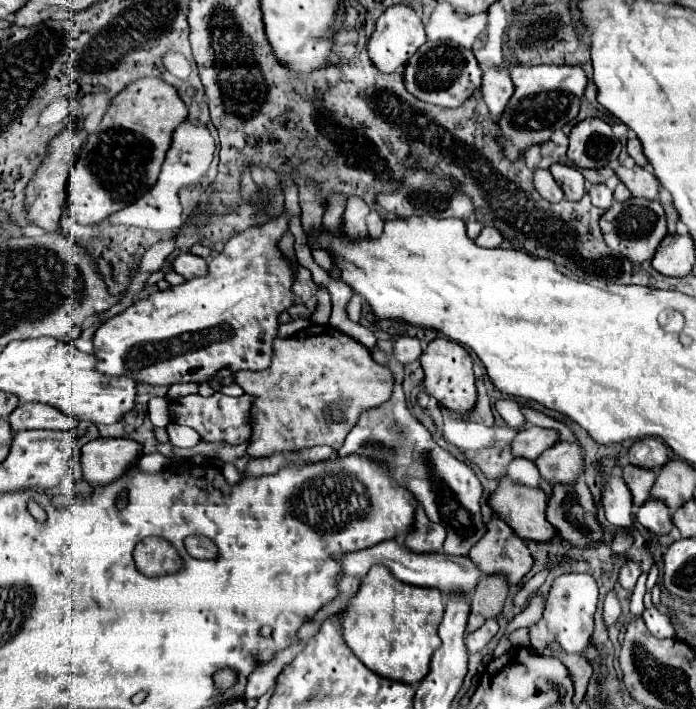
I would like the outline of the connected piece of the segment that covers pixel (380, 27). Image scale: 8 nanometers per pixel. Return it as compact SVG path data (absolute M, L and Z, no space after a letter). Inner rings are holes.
M396 4L390 6L376 22L376 30L372 32L366 48L368 48L368 56L374 62L374 66L382 72L400 72L408 58L426 42L426 34L424 34L424 26L422 20L418 18L418 14L406 6L406 4Z

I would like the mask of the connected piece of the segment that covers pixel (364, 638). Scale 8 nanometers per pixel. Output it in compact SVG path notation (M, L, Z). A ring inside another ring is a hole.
M374 566L362 578L360 590L348 600L346 608L338 612L338 618L346 646L366 668L396 682L418 684L428 672L434 650L440 646L436 630L442 614L444 606L438 590L404 584L386 566Z

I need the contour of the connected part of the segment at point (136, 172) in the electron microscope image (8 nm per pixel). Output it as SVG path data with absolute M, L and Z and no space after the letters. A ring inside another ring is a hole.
M142 78L138 82L132 82L126 86L108 106L98 130L88 136L86 144L82 146L78 154L78 162L70 170L68 178L66 199L69 204L69 213L72 208L72 216L78 224L98 224L110 214L122 210L124 206L136 202L142 198L158 180L160 166L164 162L164 156L172 142L172 132L186 120L188 108L178 98L176 90L162 82L160 78Z

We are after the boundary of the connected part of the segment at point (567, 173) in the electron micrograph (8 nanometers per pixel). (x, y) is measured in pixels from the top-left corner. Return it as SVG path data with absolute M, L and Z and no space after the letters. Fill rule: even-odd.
M552 164L550 172L558 186L564 190L568 200L580 200L584 196L584 176L576 166L566 166L566 164Z

